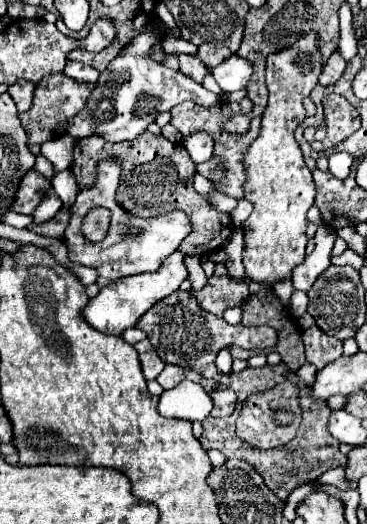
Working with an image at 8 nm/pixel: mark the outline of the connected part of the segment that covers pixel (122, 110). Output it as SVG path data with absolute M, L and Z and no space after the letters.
M158 21L156 29L158 33L152 33L152 31L140 33L136 41L132 41L132 45L128 45L128 49L120 53L120 57L116 57L116 61L112 61L112 65L108 65L108 69L100 73L100 79L96 89L92 91L92 97L88 97L84 109L70 121L70 125L64 125L64 135L70 135L74 141L80 141L90 135L100 135L106 141L118 143L118 141L138 137L140 133L146 131L150 123L156 121L158 113L170 111L174 105L186 99L196 101L198 105L204 105L204 107L216 105L220 101L216 93L206 91L200 83L192 81L184 73L172 71L148 57L150 47L158 39L158 35L166 31L166 25Z

